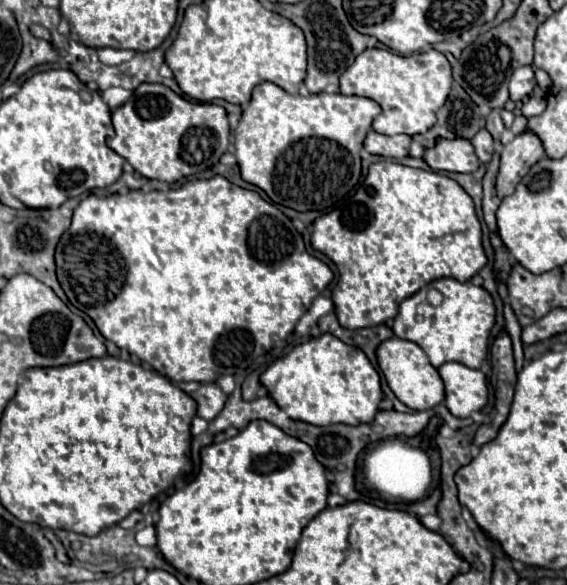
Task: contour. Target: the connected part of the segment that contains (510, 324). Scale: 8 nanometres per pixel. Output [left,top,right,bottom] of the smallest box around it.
[503,303,525,373]

